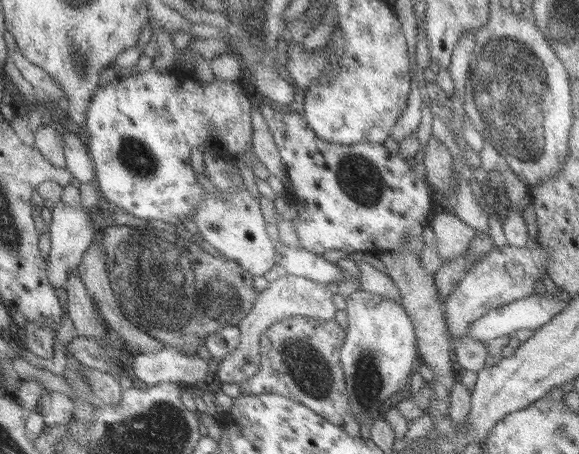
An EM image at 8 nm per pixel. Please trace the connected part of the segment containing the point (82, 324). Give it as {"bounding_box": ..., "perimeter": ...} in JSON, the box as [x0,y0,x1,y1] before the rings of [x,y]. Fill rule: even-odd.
{"bounding_box":[65,272,106,341],"perimeter":[[[70,272],[65,283],[66,316],[78,337],[104,341],[106,327],[98,317],[94,303],[87,296],[77,273]]]}

